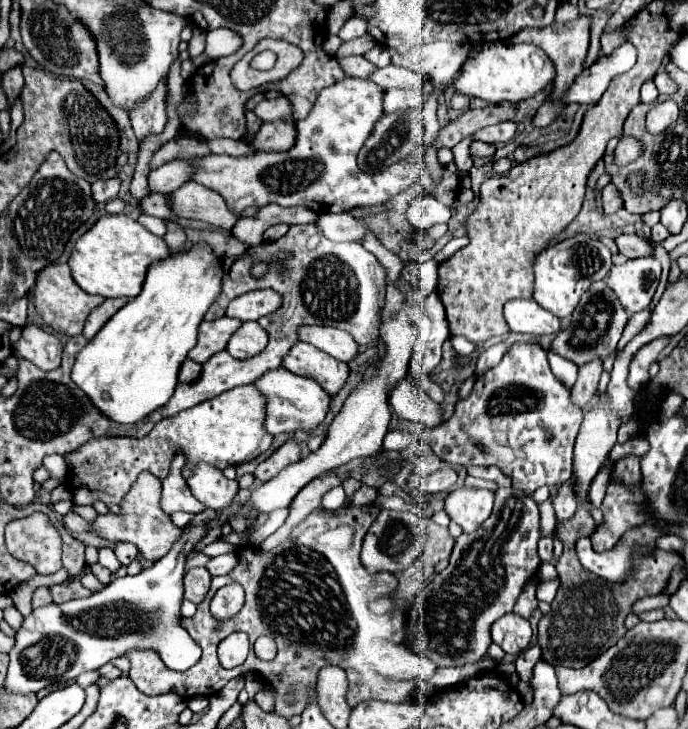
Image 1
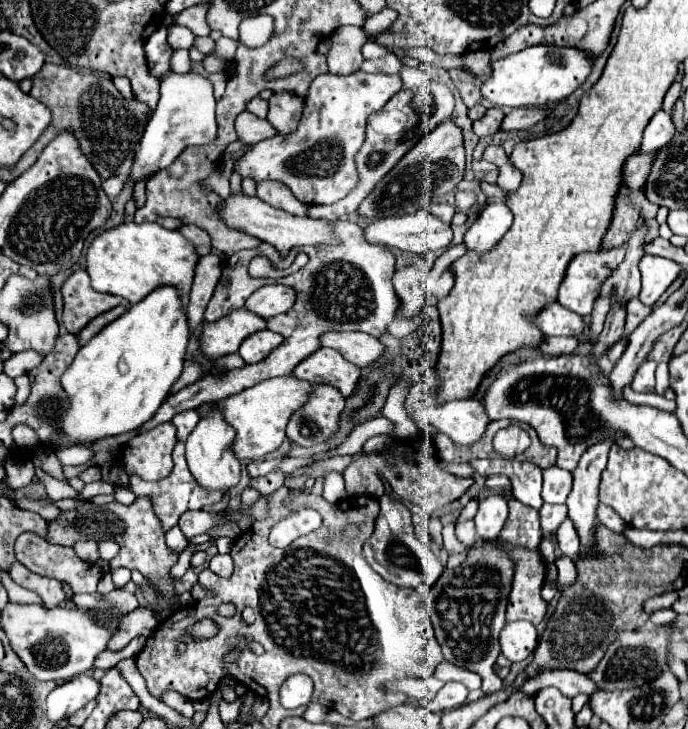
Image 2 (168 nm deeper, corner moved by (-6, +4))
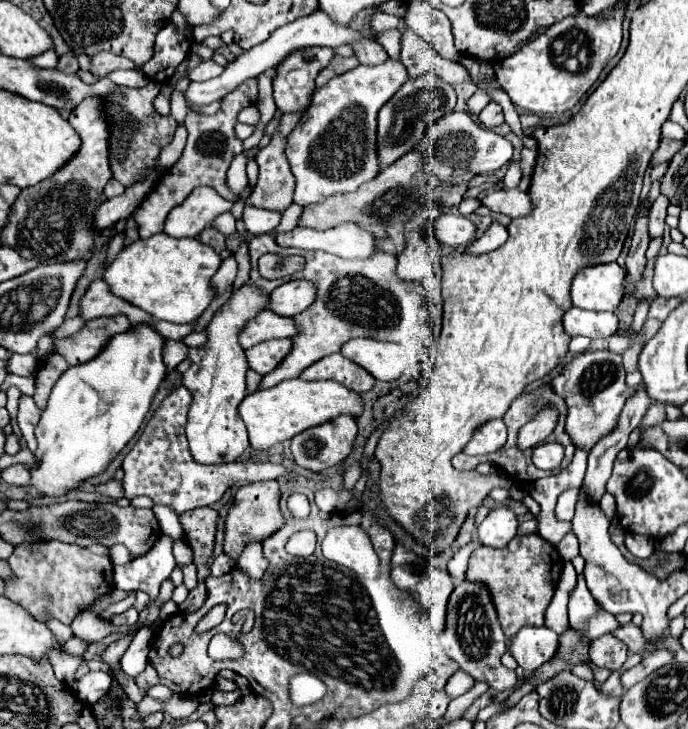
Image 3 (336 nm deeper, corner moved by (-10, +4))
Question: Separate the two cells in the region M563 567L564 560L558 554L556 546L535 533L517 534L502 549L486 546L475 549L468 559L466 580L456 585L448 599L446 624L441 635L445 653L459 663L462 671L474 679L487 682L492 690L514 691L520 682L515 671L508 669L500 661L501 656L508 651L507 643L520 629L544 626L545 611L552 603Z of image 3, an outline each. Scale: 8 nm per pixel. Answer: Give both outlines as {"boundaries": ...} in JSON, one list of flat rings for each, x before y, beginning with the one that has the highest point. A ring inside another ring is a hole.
{"boundaries":[[[517,534,507,544,507,547,502,549,482,546,471,552,465,581,483,584,490,591,499,624,501,624,506,640,509,642,523,627,544,626,545,611,549,604,552,603,563,567,564,560,558,554,556,546,542,539,539,534]],[[464,581,453,589,448,599,446,624,441,641,445,653,459,663,462,671,474,679,487,682,492,690,514,691,519,685,515,671,508,669,500,661,501,656,508,651,508,642,499,624,490,591,483,584]]]}

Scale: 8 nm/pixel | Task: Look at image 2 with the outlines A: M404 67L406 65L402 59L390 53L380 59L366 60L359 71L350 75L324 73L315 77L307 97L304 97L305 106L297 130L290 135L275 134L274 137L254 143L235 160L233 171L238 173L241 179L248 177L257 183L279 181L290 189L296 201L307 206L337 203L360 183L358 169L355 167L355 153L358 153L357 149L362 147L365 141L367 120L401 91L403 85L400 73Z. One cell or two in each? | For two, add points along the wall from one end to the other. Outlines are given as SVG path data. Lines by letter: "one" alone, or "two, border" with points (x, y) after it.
A: two, border (360, 70), (371, 73), (383, 72), (385, 74), (399, 75)

